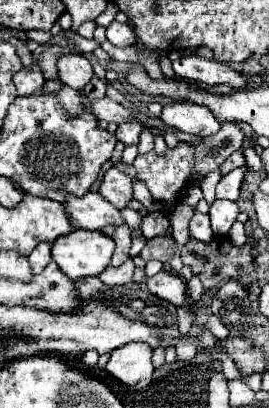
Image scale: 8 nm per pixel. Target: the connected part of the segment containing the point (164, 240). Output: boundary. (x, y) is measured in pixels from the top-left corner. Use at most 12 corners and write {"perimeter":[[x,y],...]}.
{"perimeter":[[172,235],[148,239],[140,257],[168,263],[176,255]]}

